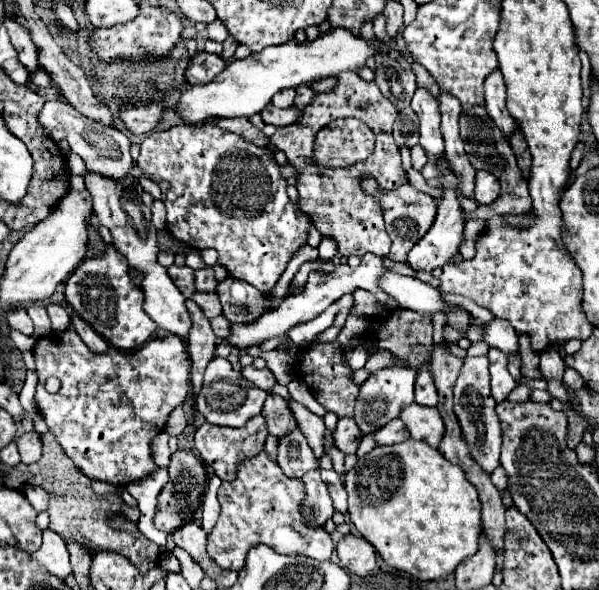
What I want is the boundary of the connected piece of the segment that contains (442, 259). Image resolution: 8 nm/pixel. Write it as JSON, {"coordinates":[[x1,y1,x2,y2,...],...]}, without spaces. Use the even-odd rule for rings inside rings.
{"coordinates":[[438,160,436,164,444,170,444,176,440,176,440,182,446,184,446,188,442,190,444,198,438,200,438,214,436,214,436,220,434,220,432,228,426,232,424,238,420,238,414,244,414,248,410,250,410,254,406,258,406,264,409,264,414,270,426,270,426,272,430,272,430,270,450,262,450,258,458,252,458,246,462,242,462,230,464,230,462,208,458,204,458,196,460,196,460,192,458,192,458,178,454,176,454,172,450,170,446,160]]}

